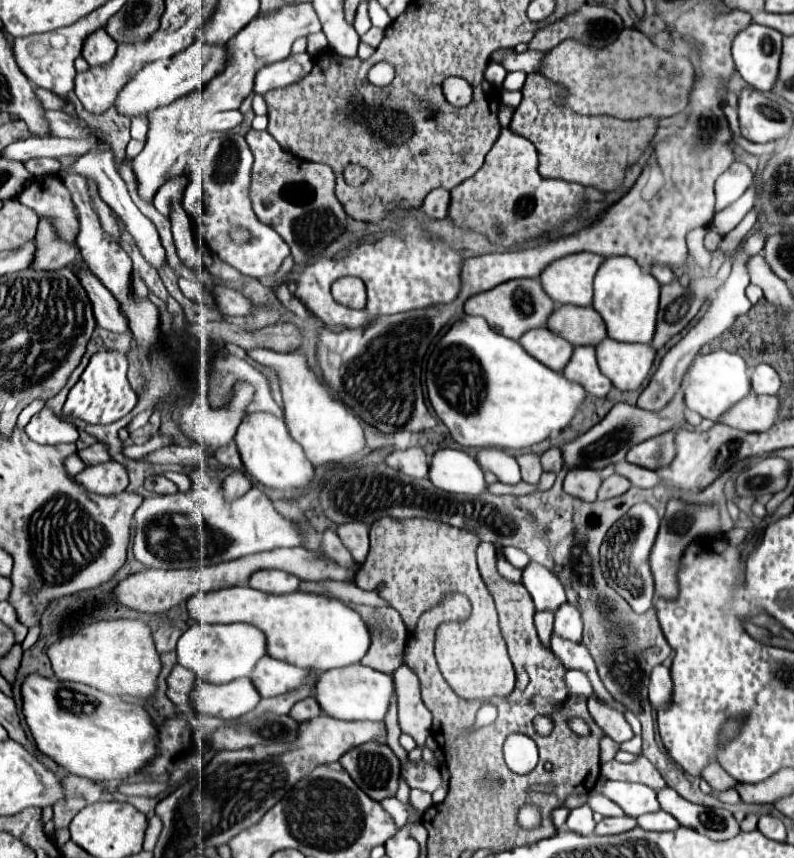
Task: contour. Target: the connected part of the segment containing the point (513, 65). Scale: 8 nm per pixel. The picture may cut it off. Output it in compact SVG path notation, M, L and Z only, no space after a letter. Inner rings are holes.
M524 51L524 53L512 53L502 61L502 67L506 71L524 71L524 73L536 73L542 67L546 53L538 51Z

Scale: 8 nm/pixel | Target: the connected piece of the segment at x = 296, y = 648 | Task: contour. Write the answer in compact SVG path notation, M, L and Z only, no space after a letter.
M228 587L228 589L208 591L208 593L196 593L192 599L188 599L186 607L188 607L188 615L198 623L238 623L240 621L240 623L250 623L258 627L260 631L264 631L268 639L268 655L298 667L308 667L318 671L346 667L346 665L358 663L370 647L370 633L364 621L360 619L360 615L350 607L346 607L344 603L326 599L322 595L312 595L302 591L294 591L288 595L270 595L264 591L256 591L252 587Z

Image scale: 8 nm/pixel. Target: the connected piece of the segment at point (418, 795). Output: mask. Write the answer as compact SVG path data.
M412 789L410 791L410 803L418 809L418 811L426 811L428 807L432 807L432 795L426 793L426 791L420 791L420 789Z

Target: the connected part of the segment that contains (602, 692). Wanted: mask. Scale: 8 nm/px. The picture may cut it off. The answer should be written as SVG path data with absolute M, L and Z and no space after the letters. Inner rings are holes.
M552 633L552 637L550 637L550 649L552 649L552 653L556 653L560 657L560 661L566 665L566 669L582 669L588 675L588 679L590 679L596 695L600 695L600 699L612 703L618 711L624 713L624 707L620 703L616 703L610 697L610 693L606 691L606 687L602 685L602 681L600 681L600 677L596 673L596 665L592 661L588 649L582 643L572 643L572 641L560 639L558 635Z

